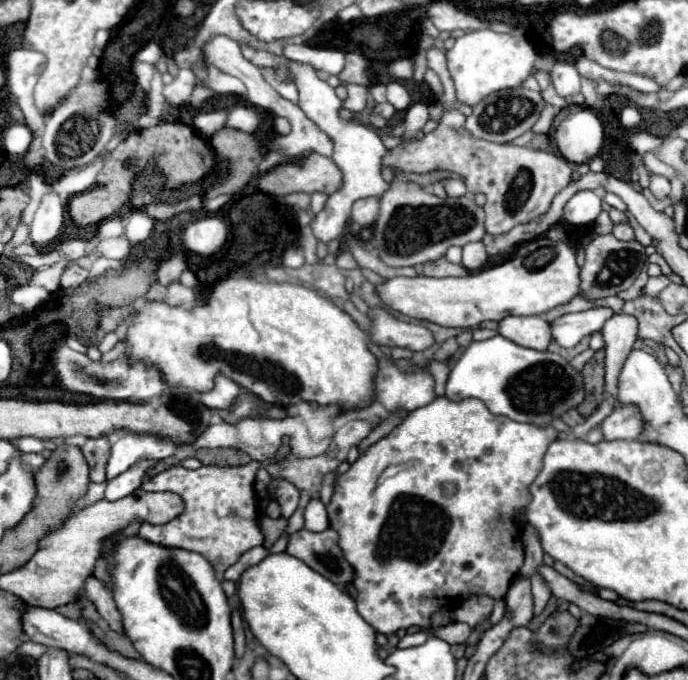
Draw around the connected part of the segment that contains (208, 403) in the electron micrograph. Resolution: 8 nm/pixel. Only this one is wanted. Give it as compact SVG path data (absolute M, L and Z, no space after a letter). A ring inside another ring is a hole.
M218 375L214 389L200 395L200 403L208 409L218 409L218 411L230 409L232 401L236 401L238 395L240 395L240 387L234 381Z

